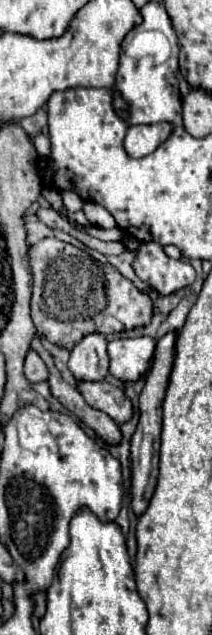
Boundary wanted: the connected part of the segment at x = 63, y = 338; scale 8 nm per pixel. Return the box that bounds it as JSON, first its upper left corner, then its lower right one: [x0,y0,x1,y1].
[28,238,152,350]

